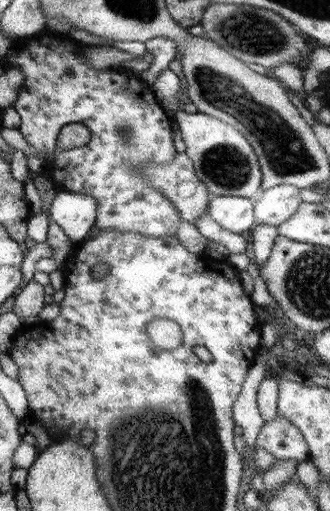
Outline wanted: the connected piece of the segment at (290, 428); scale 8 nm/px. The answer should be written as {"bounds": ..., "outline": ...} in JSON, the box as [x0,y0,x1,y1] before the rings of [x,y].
{"bounds":[255,415,307,460],"outline":[[[276,415],[273,420],[264,422],[255,438],[255,446],[260,446],[278,459],[294,458],[306,460],[307,443],[297,427],[285,417]]]}

